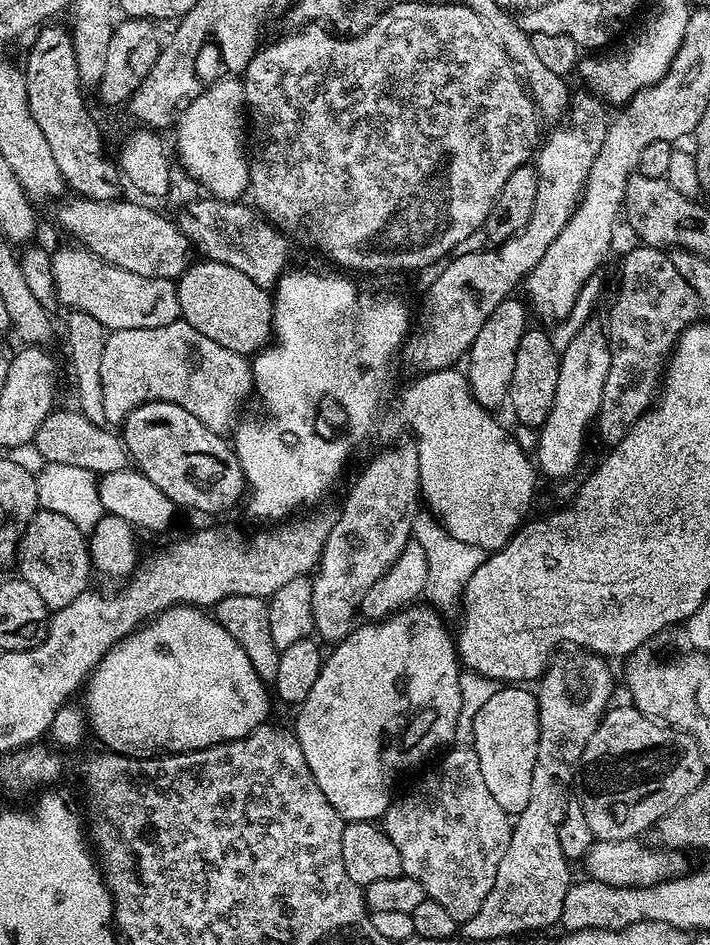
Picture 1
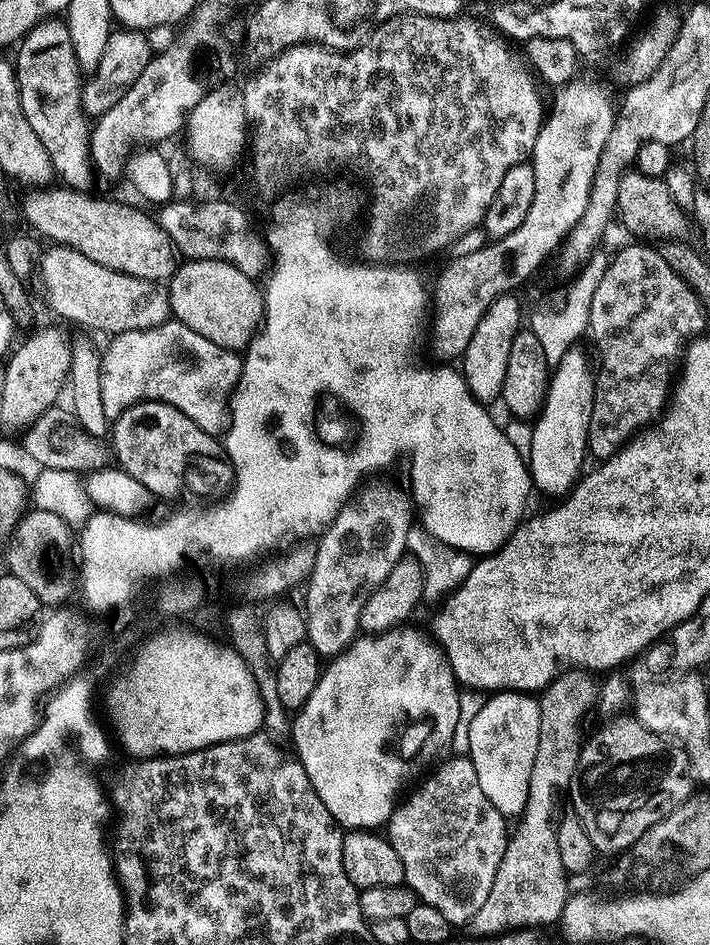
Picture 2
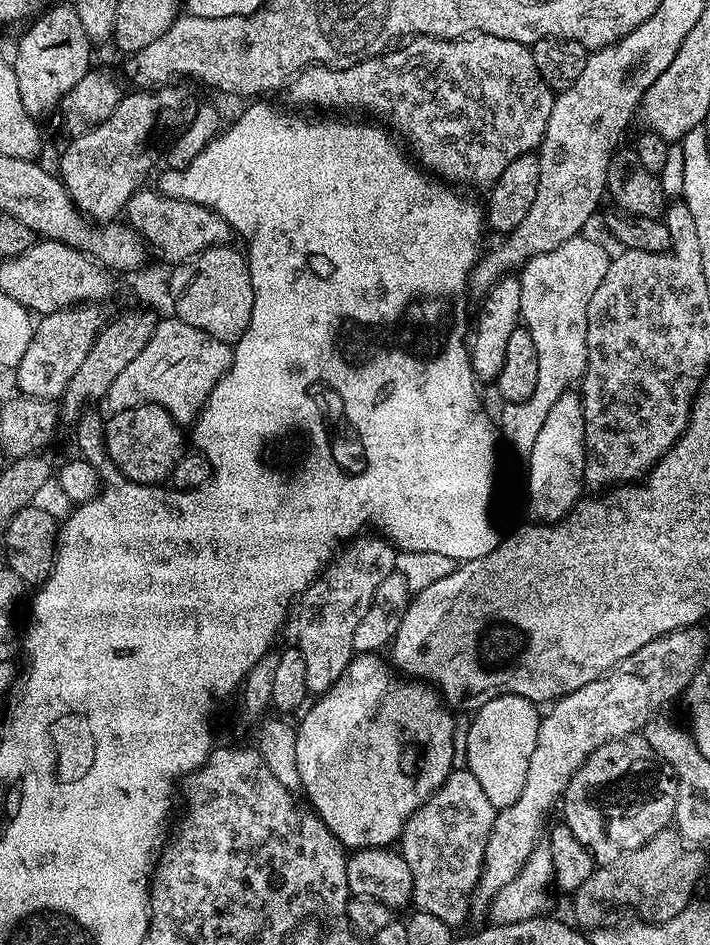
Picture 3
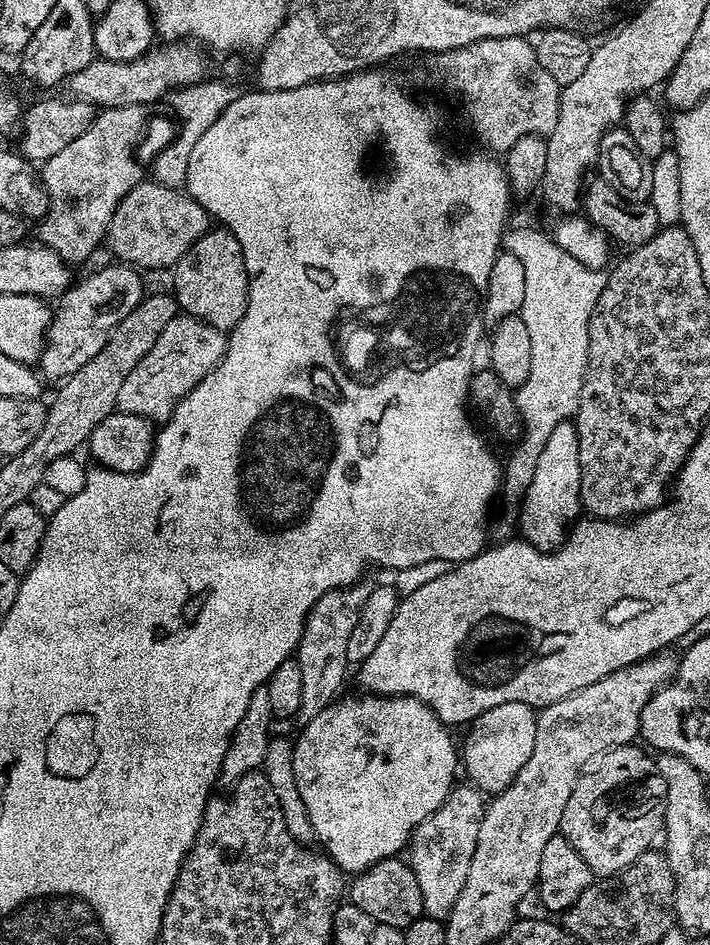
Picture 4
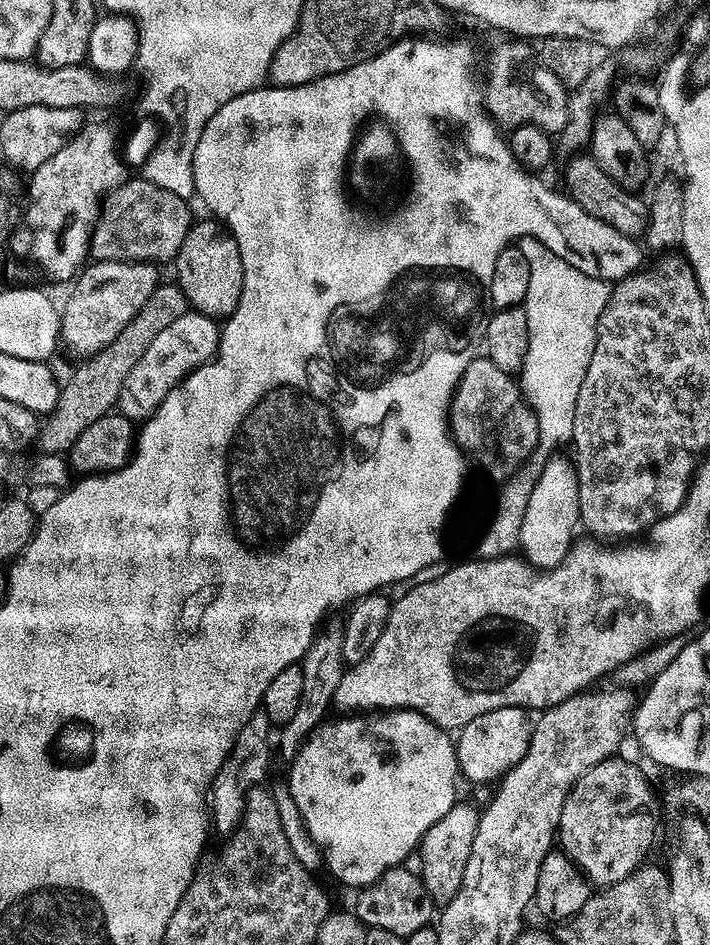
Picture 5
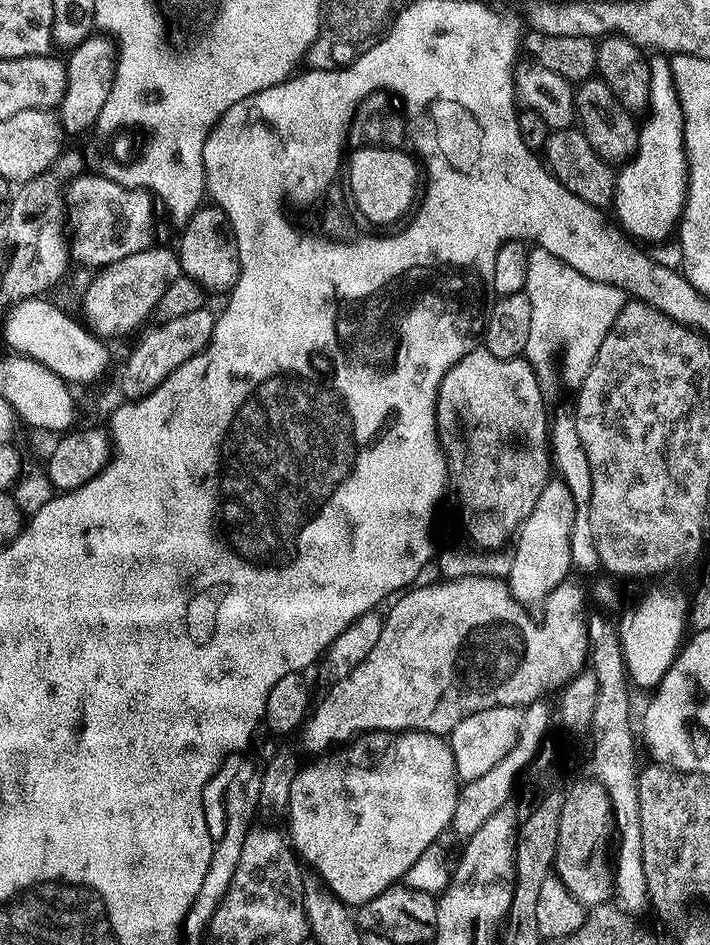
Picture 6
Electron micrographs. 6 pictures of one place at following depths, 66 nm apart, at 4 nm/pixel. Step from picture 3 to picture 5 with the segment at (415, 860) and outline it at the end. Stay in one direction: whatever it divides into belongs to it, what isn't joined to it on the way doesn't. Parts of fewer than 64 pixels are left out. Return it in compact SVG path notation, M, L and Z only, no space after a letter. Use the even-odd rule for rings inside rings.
M458 802L449 812L442 814L442 818L438 818L438 822L434 822L434 826L430 826L430 830L426 830L420 840L418 875L437 905L448 904L450 898L454 898L458 892L466 862L470 858L470 846L474 846L474 834L478 830L479 821L480 812L477 809Z

